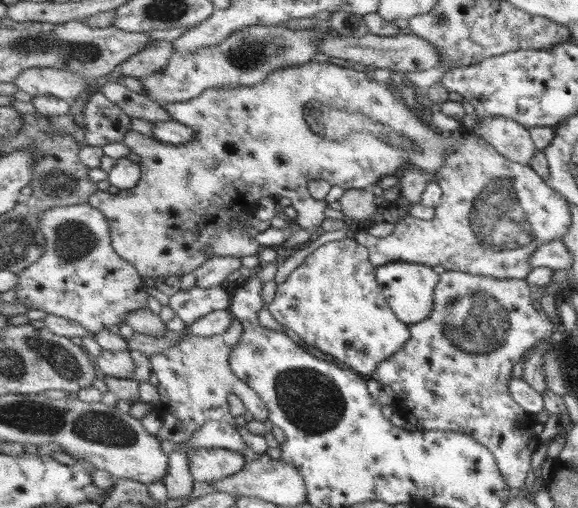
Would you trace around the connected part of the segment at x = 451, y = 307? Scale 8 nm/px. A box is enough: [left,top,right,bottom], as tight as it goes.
[371,270,560,491]

